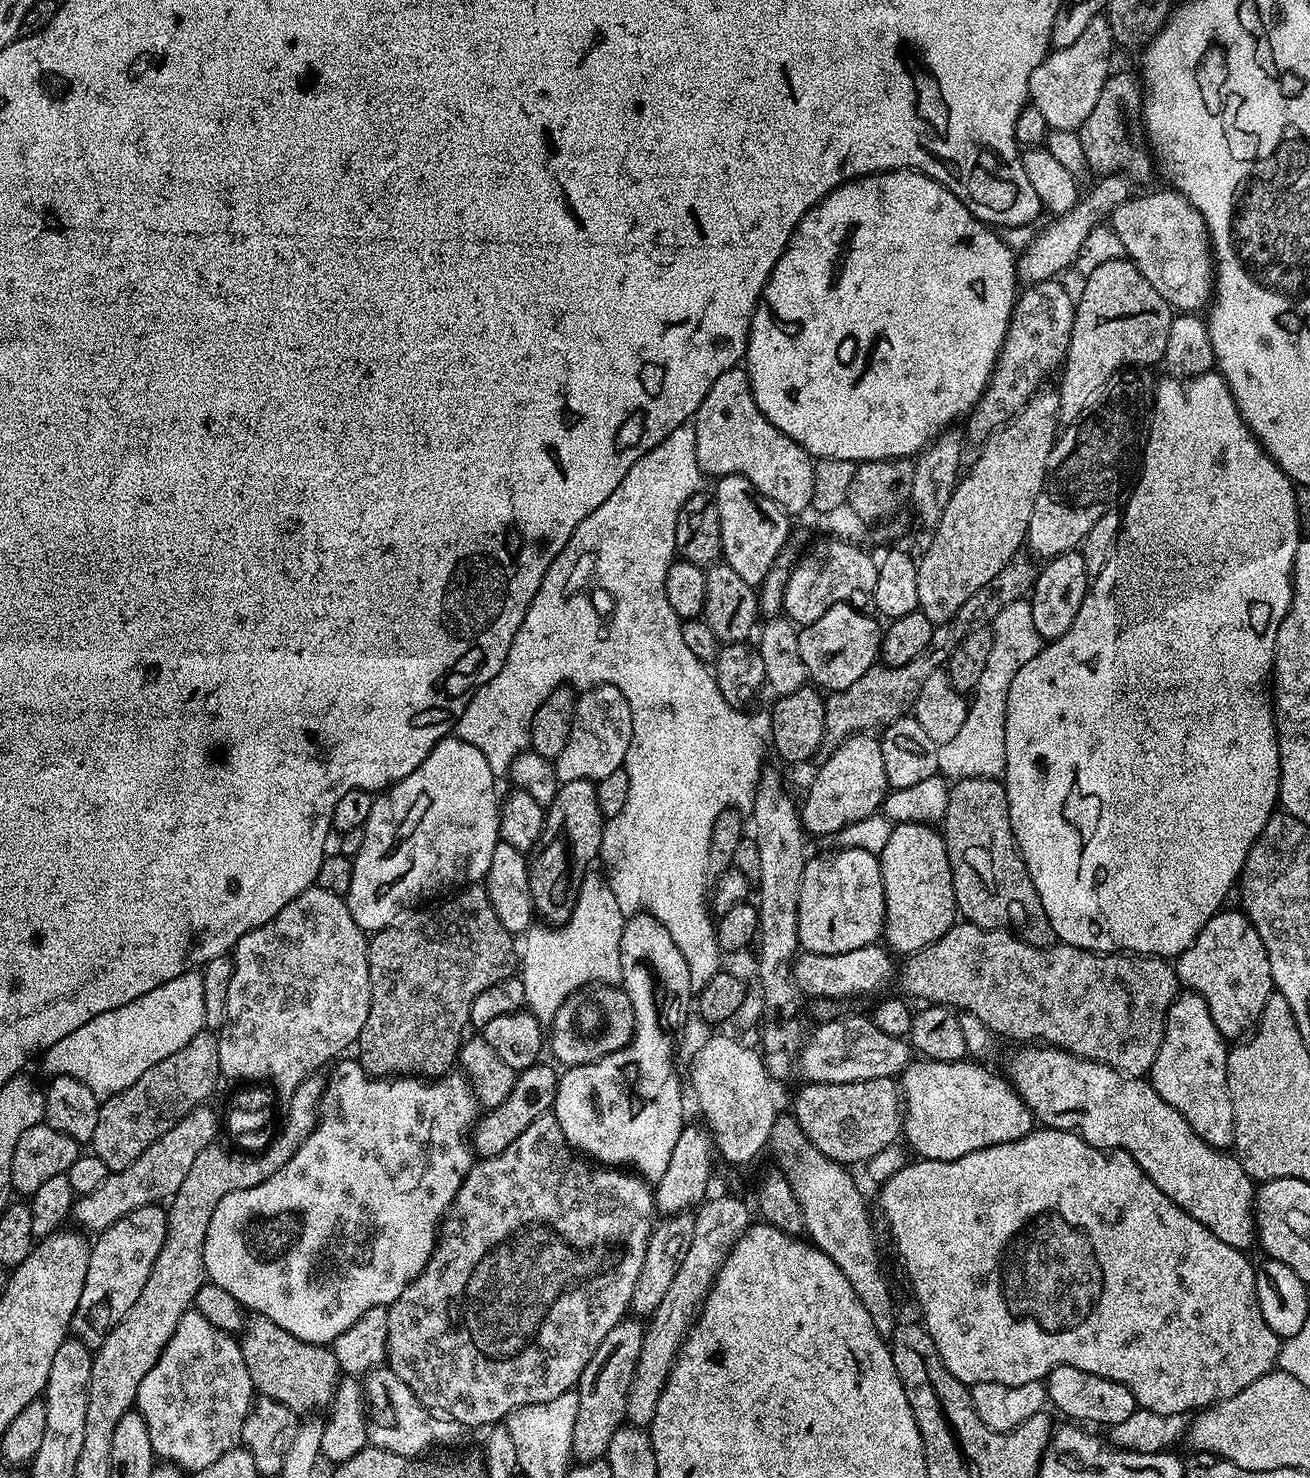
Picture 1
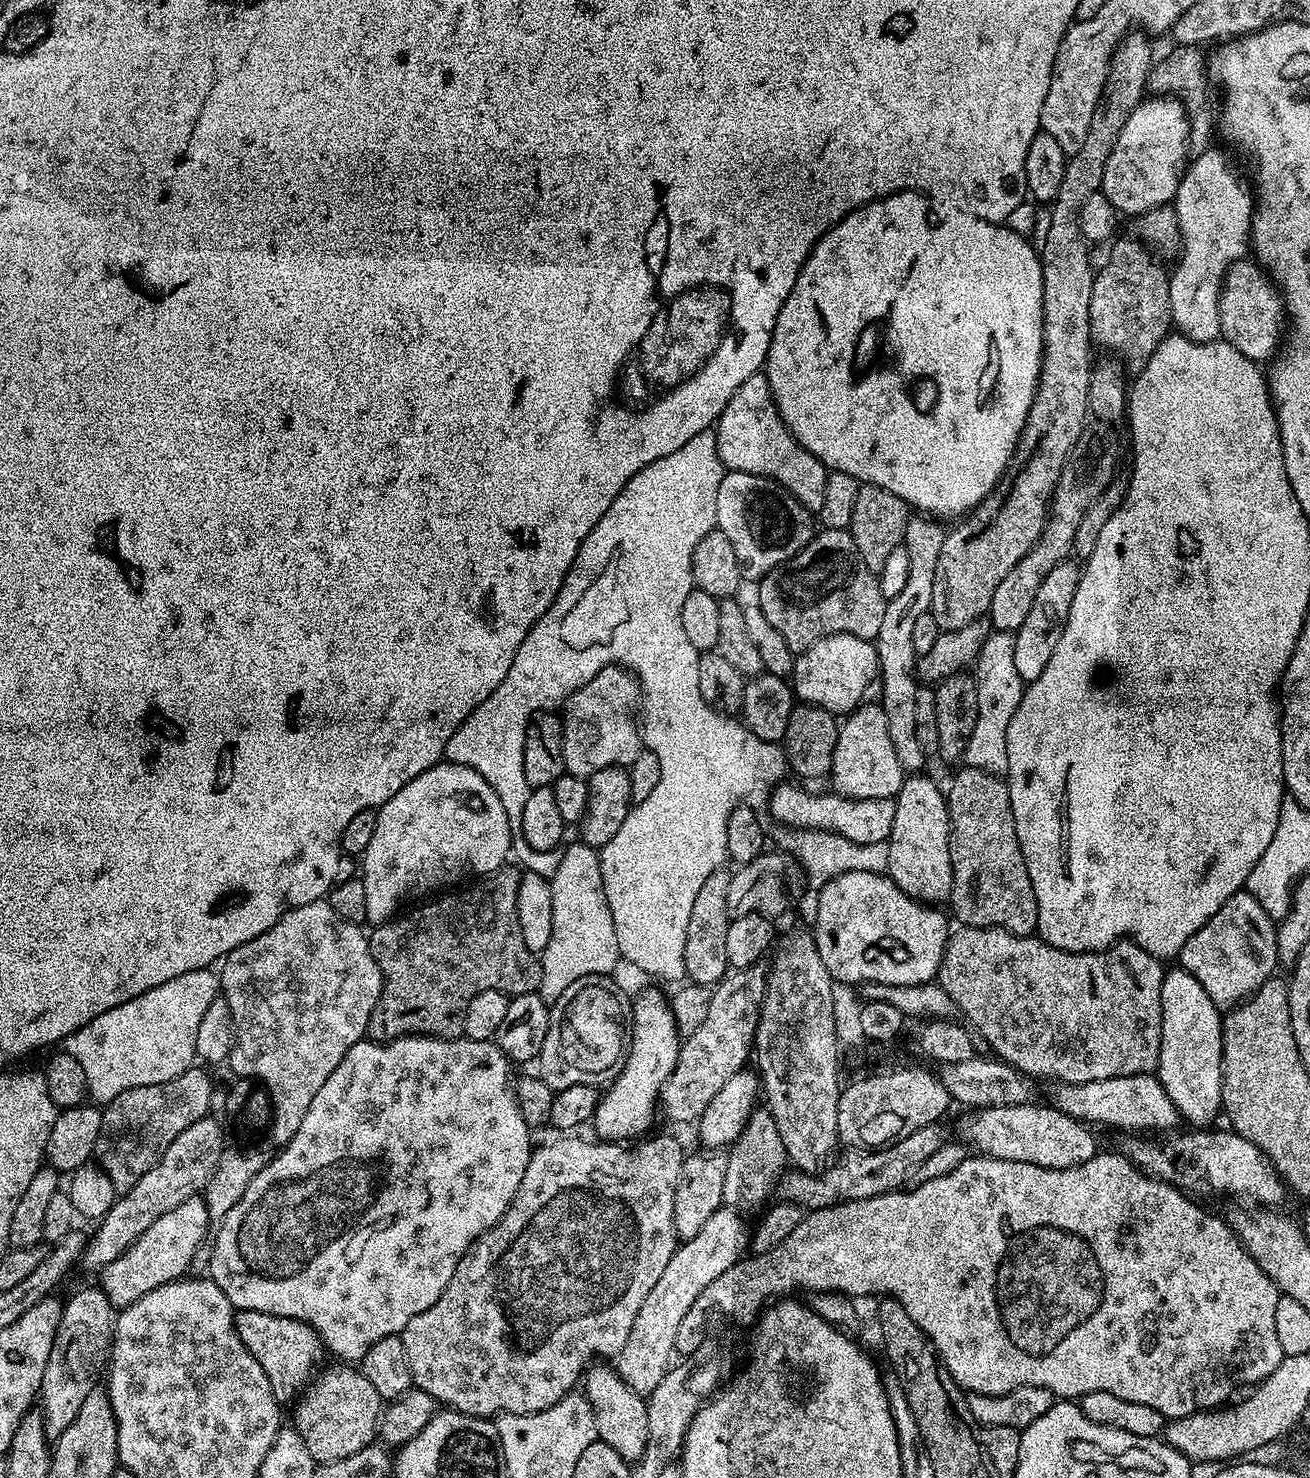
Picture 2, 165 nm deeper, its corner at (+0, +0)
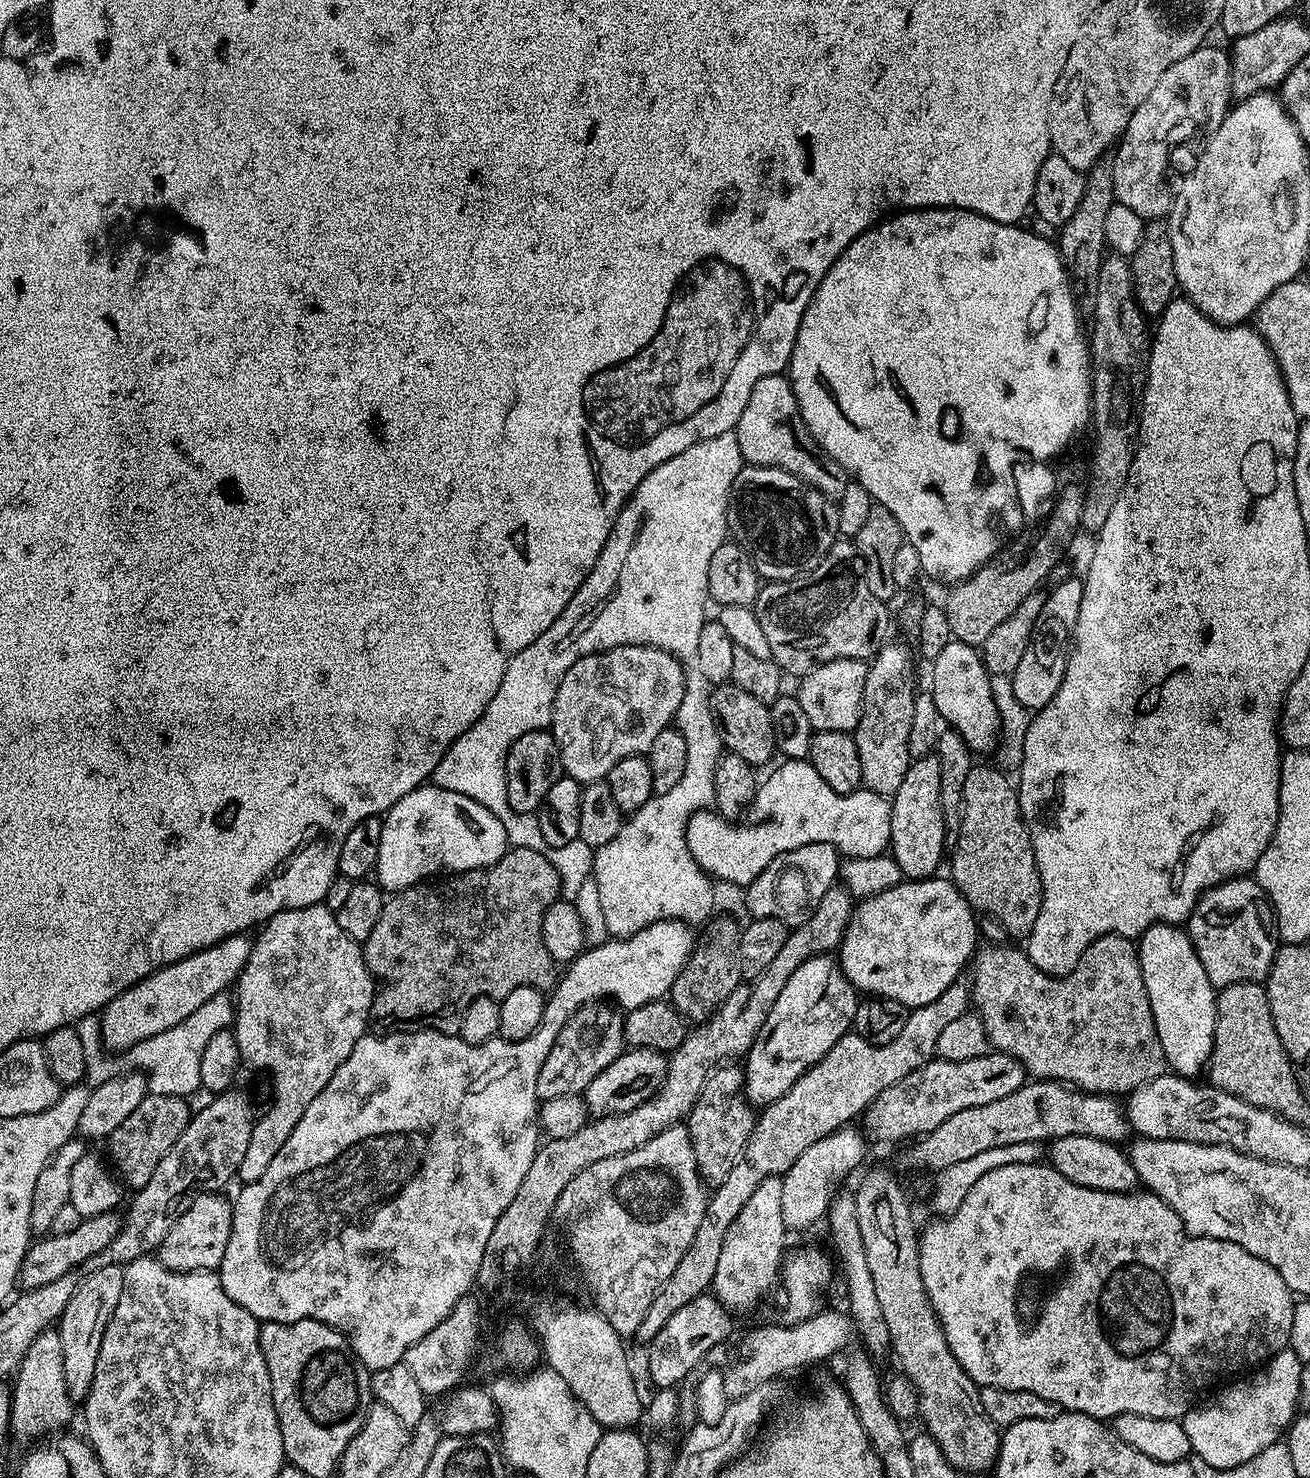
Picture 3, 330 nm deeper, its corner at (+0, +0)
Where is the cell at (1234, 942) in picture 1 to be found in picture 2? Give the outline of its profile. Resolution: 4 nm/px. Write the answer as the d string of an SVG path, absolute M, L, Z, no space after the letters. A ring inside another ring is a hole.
M1248 891L1235 892L1222 910L1182 946L1178 964L1202 982L1202 990L1210 994L1216 1008L1231 1010L1243 1004L1277 971L1276 924Z

